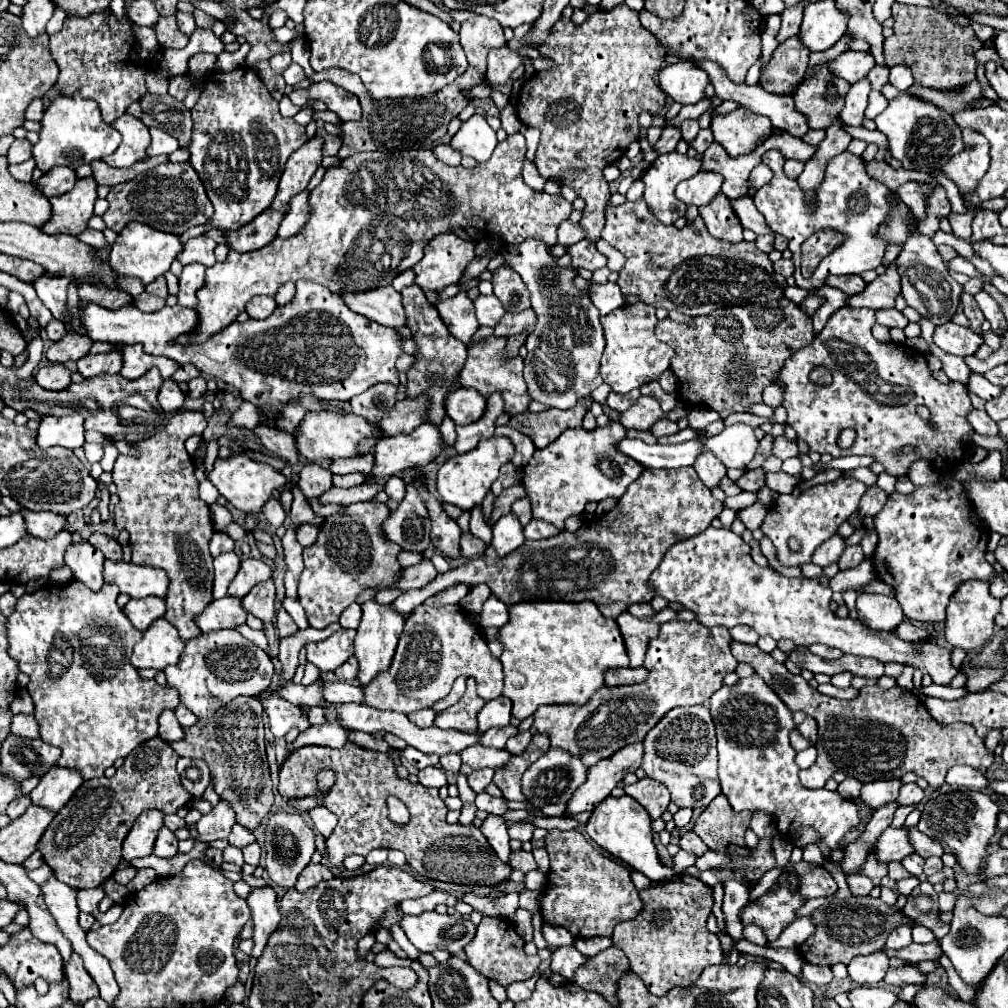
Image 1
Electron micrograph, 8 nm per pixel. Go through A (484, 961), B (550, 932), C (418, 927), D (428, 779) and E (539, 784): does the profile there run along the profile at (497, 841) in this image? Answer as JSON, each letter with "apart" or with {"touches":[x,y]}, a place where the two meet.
{"A":"apart","B":"apart","C":"apart","D":"apart","E":"apart"}

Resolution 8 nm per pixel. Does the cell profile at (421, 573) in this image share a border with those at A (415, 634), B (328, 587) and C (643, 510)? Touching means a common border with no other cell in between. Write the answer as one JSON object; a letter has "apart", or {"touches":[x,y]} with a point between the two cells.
{"A":"apart","B":{"touches":[399,577]},"C":{"touches":[419,587]}}

